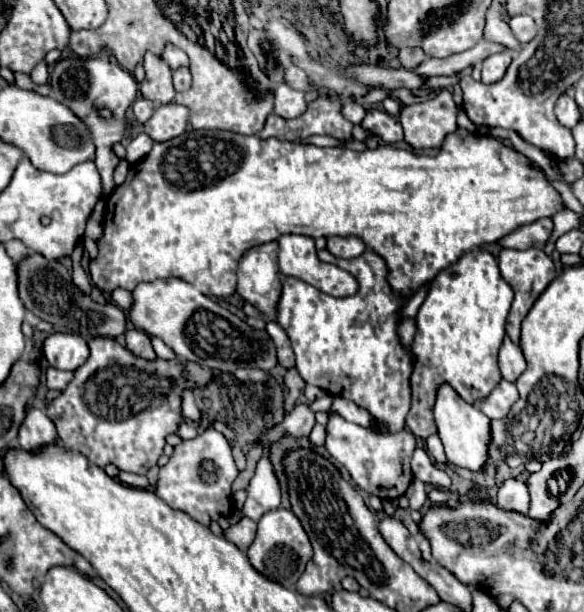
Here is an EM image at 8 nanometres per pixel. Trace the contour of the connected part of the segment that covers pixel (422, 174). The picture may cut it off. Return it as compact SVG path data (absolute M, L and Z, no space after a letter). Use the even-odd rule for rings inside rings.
M458 128L456 132L448 134L440 146L440 152L436 156L414 156L408 150L392 148L390 144L378 146L378 148L366 148L364 152L356 152L350 148L316 148L316 146L304 146L298 142L282 142L276 138L262 140L260 136L244 136L236 132L224 132L224 130L188 130L168 142L154 144L150 154L132 164L130 172L126 176L126 182L118 186L112 196L106 202L106 216L104 216L104 236L98 242L98 258L90 262L90 276L92 282L106 292L112 292L114 288L126 288L134 290L140 282L154 282L158 278L180 278L184 282L190 282L196 286L204 296L214 298L228 298L236 292L236 266L240 256L260 244L278 240L284 234L304 234L310 238L328 238L328 236L356 236L360 238L368 248L372 248L388 268L388 284L390 288L402 296L410 298L414 296L422 286L430 284L444 268L452 266L462 254L480 248L484 244L494 244L502 240L504 236L512 234L514 230L522 228L524 224L532 224L540 218L552 218L556 212L566 210L562 196L558 190L554 190L552 182L544 174L542 168L532 166L532 160L524 156L522 152L514 150L512 146L504 144L502 138L494 136L478 136L474 132L468 132L464 128Z

